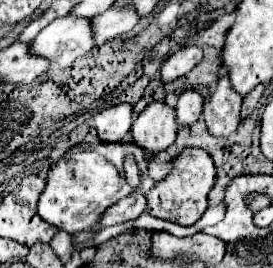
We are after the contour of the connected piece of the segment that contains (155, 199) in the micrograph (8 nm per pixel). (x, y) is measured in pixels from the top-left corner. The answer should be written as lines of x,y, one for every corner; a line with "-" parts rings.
188,147
174,159
172,173
164,181
156,183
152,191
146,193
148,199
146,211
158,219
166,219
178,225
186,227
194,225
208,209
208,193
214,187
214,181
216,181
216,167
212,157
204,149

